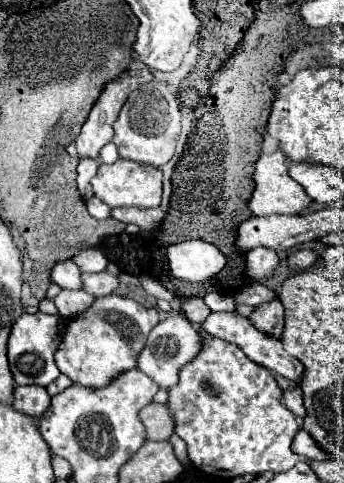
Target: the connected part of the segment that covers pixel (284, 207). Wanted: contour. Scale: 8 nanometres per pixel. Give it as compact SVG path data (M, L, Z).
M280 150L272 152L272 154L262 154L256 160L254 182L256 182L256 188L254 188L250 204L248 204L250 212L254 216L270 216L270 214L292 214L292 216L298 216L312 202L308 198L308 194L304 192L304 188L296 180L290 178L288 168L286 168L286 156Z

